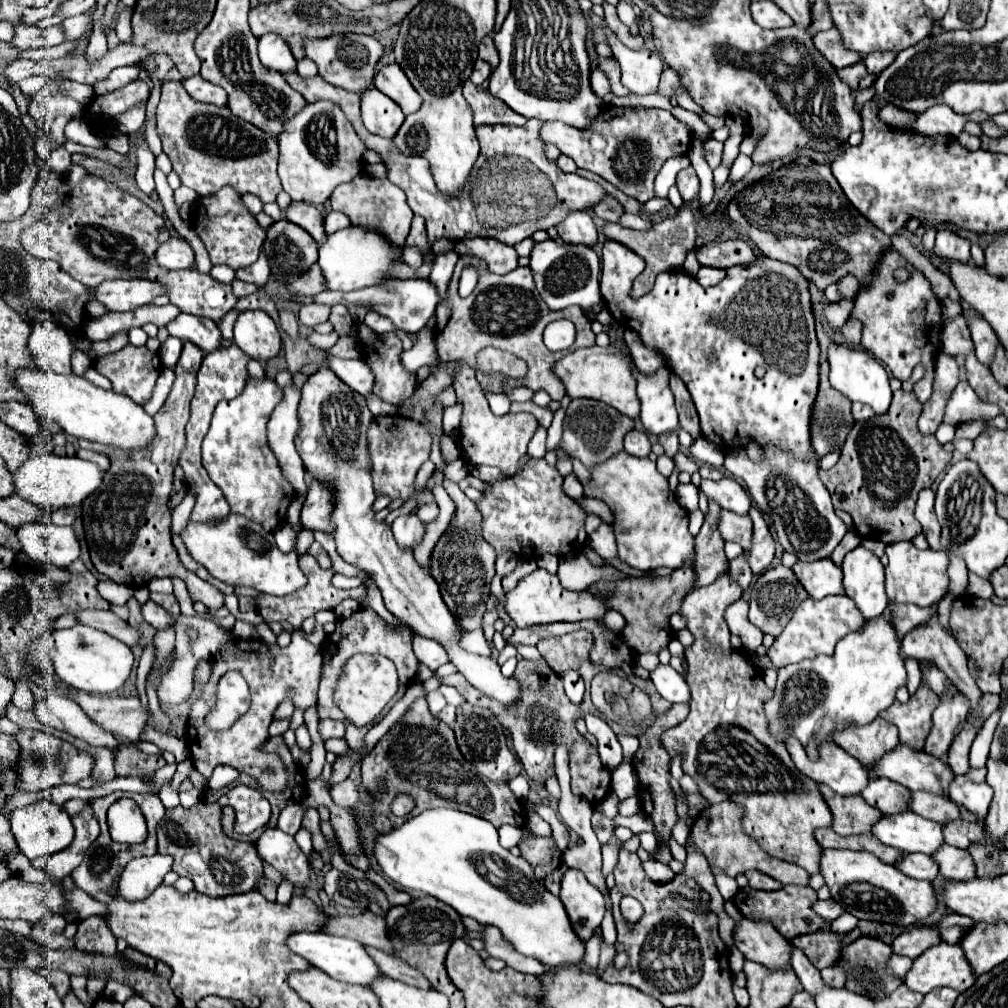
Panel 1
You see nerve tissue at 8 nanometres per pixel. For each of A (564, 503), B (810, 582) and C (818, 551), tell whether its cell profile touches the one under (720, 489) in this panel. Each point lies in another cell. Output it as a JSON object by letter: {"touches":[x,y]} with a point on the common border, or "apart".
{"A":"apart","B":"apart","C":{"touches":[743,485]}}

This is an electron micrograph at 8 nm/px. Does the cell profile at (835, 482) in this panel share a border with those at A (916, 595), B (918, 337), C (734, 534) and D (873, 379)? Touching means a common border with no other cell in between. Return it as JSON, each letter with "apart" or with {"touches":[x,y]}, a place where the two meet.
{"A":{"touches":[898,541]},"B":{"touches":[916,398]},"C":"apart","D":{"touches":[889,406]}}

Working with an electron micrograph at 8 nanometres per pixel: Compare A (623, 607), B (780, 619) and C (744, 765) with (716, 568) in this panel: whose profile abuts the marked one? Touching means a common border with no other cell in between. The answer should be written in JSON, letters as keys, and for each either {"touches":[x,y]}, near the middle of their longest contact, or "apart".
{"A":{"touches":[693,576]},"B":"apart","C":{"touches":[709,584]}}

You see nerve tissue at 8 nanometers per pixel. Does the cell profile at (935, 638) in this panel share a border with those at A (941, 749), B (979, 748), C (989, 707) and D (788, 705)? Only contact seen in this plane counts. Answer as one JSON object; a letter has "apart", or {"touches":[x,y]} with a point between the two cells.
{"A":{"touches":[967,699]},"B":{"touches":[983,724]},"C":{"touches":[978,706]},"D":{"touches":[899,650]}}

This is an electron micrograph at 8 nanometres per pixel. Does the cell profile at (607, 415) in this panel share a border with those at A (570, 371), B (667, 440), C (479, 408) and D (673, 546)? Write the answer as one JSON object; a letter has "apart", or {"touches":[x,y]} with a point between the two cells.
{"A":{"touches":[604,403]},"B":"apart","C":"apart","D":{"touches":[606,461]}}

